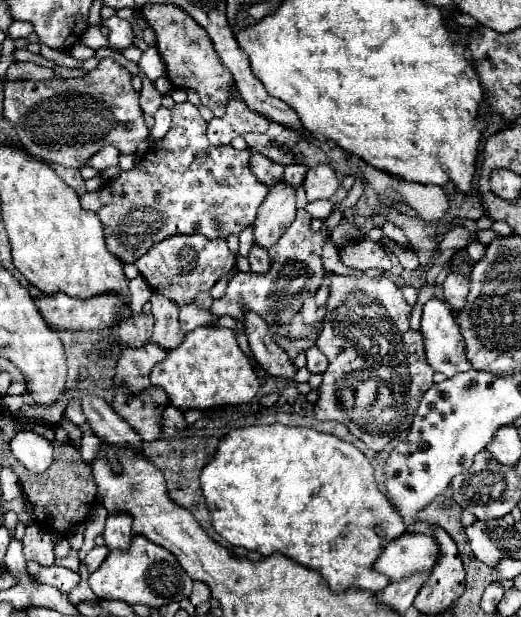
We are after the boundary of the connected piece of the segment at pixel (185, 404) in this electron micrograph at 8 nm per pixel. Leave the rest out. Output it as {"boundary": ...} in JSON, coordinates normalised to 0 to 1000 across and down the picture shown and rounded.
{"boundary":[[[380,532],[357,541],[353,558],[319,574],[288,603],[292,626],[311,629],[342,665],[403,665],[476,655],[499,629],[495,609],[438,532]]]}

